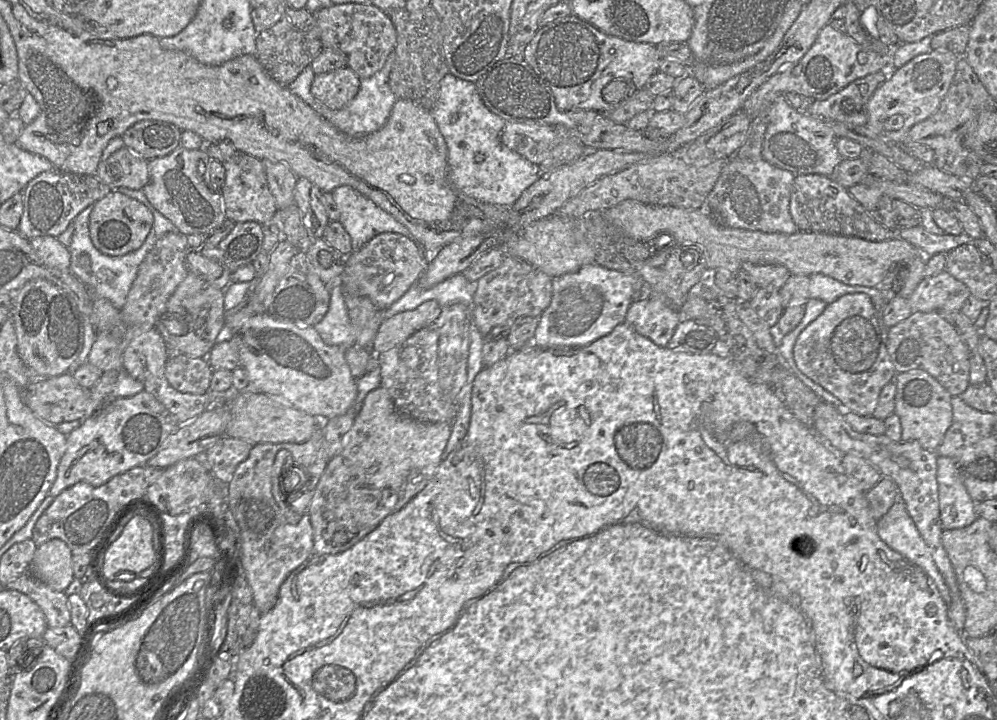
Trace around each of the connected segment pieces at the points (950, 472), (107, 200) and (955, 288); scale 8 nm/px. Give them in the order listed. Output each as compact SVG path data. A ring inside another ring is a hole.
M938 456L937 482L942 529L952 530L970 526L978 517L977 503L968 494L951 458Z
M117 190L94 203L89 219L89 233L93 245L103 254L122 256L140 248L153 226L151 211L141 202Z
M942 271L923 278L908 301L913 312L960 311L970 294L965 284Z

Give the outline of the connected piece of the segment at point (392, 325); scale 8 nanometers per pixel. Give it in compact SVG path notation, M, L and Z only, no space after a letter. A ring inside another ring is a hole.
M428 300L413 310L399 312L385 319L378 328L371 345L371 353L379 354L405 341L416 331L434 323L442 307L435 300Z

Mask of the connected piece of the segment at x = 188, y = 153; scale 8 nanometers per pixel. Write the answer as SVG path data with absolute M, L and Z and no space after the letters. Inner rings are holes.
M181 145L166 156L148 161L149 181L142 190L153 207L184 235L207 235L226 219L222 192L209 180L210 162L205 148L189 150ZM200 161L207 168L205 174L199 172Z

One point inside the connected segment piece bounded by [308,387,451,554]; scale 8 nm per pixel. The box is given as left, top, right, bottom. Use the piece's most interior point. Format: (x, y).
(387, 458)

